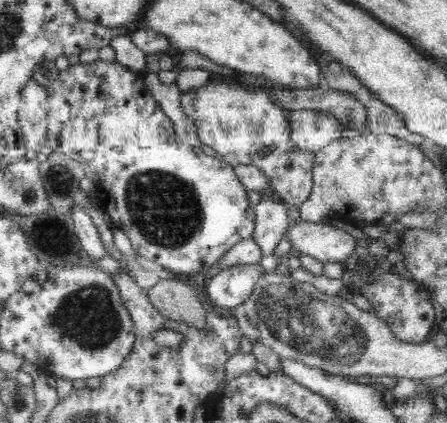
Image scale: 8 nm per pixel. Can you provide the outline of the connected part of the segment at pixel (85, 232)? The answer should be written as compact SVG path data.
M82 204L74 205L72 211L70 216L73 217L75 234L79 237L82 249L90 257L96 257L96 259L108 257L108 249L104 246L100 231L92 222L90 215L84 211Z

